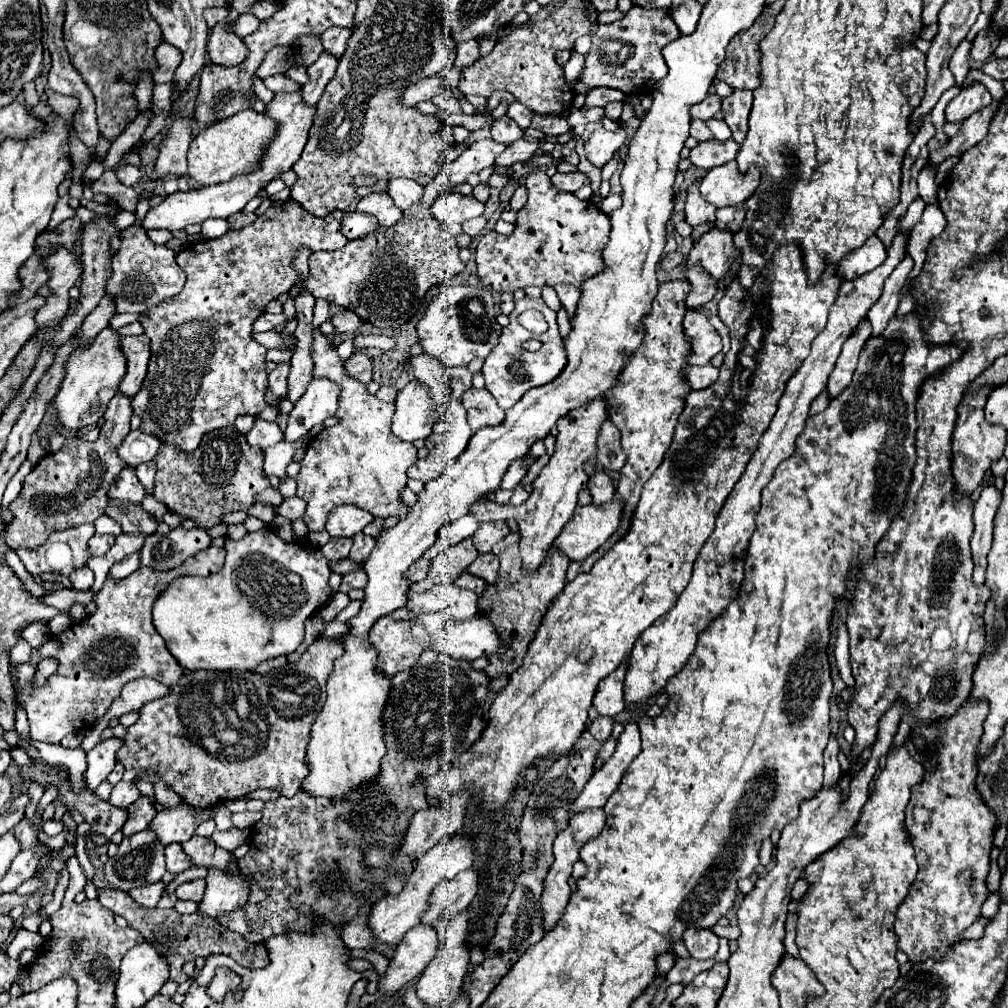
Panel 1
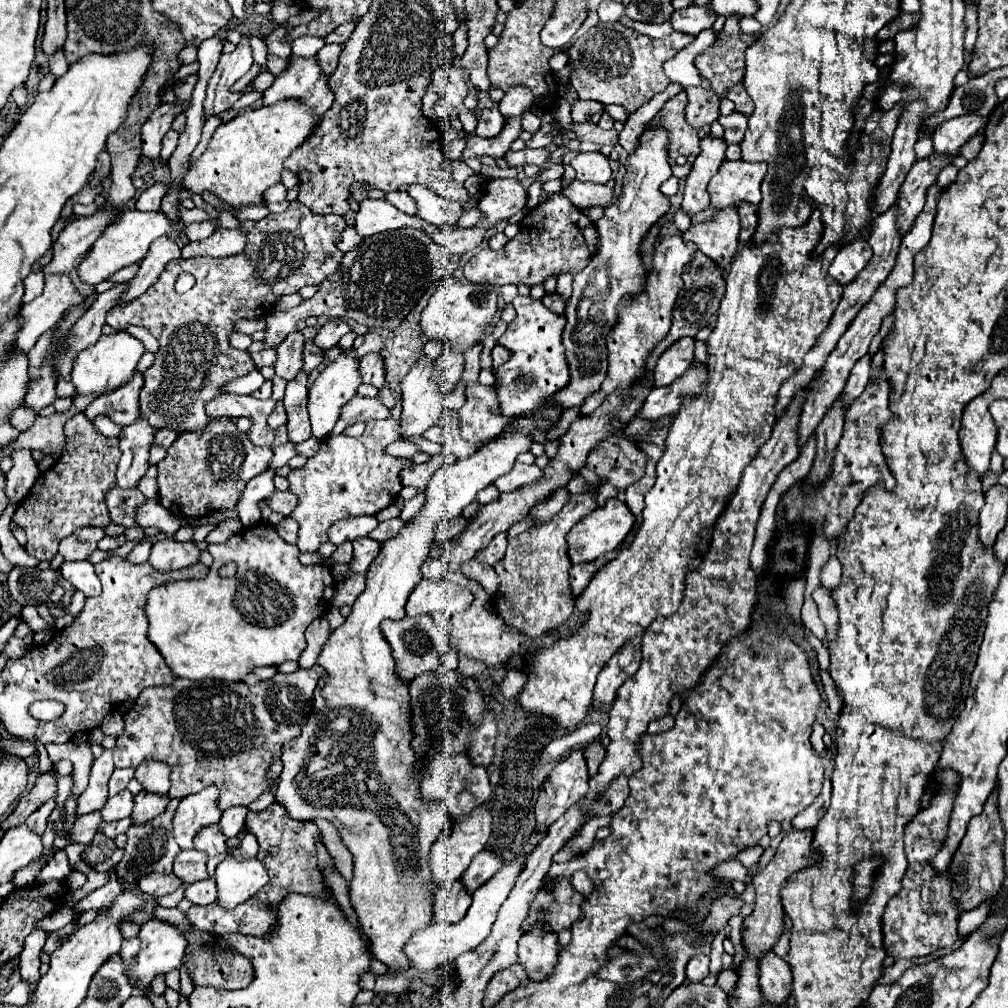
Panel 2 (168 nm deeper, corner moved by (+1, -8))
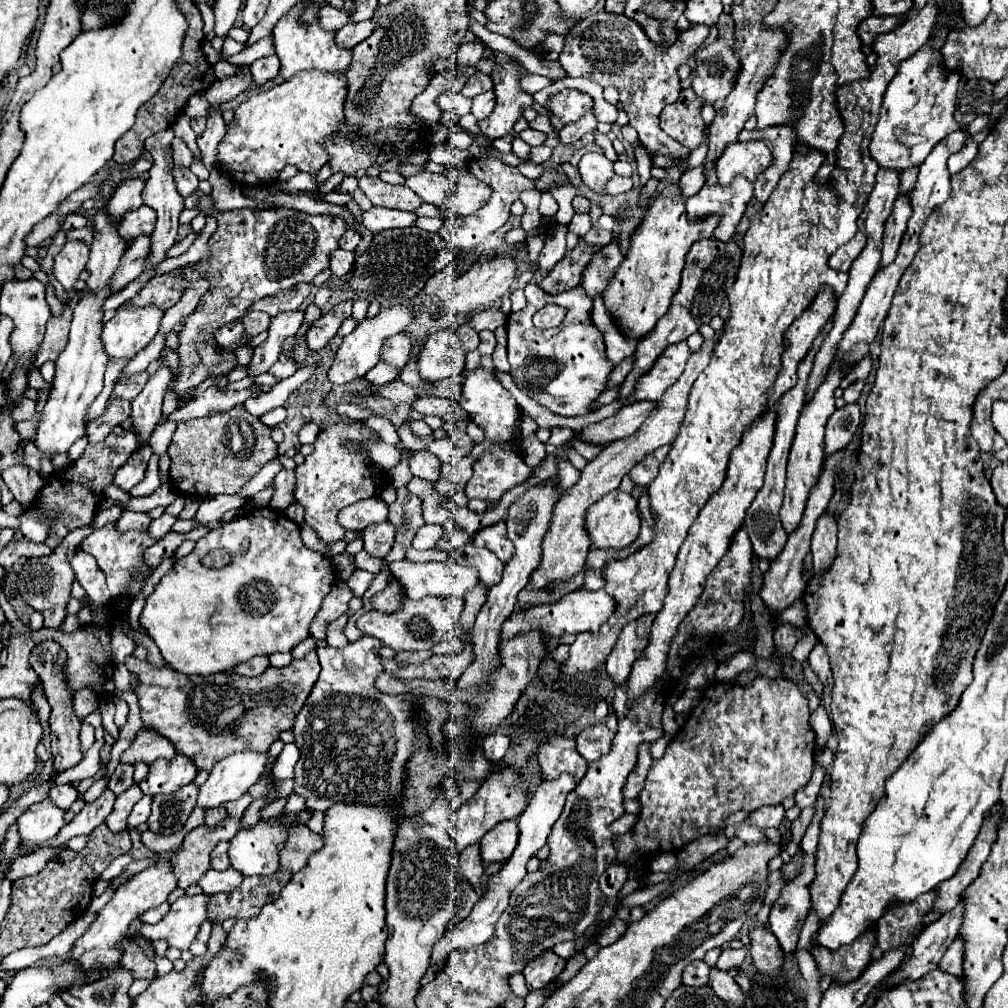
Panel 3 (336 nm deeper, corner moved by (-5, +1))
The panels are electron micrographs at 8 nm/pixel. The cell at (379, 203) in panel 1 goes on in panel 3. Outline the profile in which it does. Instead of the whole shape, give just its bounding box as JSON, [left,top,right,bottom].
[363,207,417,233]

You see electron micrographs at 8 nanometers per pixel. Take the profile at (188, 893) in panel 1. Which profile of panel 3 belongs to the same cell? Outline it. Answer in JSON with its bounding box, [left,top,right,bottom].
[199,867,243,895]

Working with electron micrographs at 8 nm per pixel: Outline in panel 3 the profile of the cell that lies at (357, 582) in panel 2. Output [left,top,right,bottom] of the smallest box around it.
[347,571,373,597]

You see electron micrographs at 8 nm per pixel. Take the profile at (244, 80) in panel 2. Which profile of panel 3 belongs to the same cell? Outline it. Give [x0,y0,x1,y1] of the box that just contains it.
[213,60,240,80]

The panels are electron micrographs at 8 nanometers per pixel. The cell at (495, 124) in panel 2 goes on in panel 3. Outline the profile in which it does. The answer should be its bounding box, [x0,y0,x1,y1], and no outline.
[471,91,495,121]

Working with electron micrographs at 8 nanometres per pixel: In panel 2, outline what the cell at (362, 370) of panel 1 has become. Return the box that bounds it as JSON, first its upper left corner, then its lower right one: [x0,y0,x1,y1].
[359,352,385,388]

